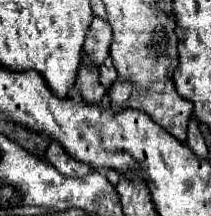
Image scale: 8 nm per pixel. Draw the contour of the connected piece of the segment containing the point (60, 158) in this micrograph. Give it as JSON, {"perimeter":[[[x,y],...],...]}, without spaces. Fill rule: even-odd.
{"perimeter":[[[53,142],[53,144],[49,146],[45,158],[47,158],[47,162],[51,162],[51,164],[53,164],[61,174],[65,174],[65,176],[85,176],[85,174],[93,172],[93,168],[91,168],[89,164],[83,164],[83,162],[71,158],[71,156],[59,146],[59,142]]]}

